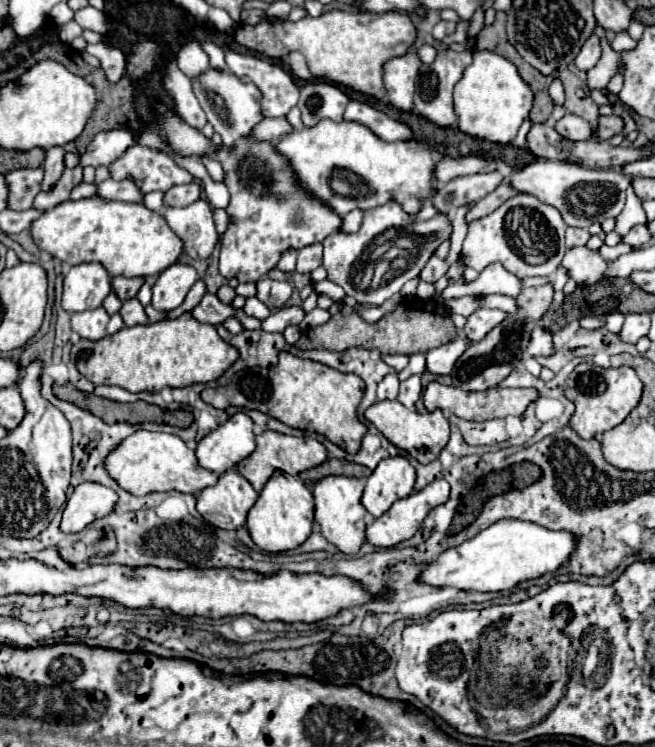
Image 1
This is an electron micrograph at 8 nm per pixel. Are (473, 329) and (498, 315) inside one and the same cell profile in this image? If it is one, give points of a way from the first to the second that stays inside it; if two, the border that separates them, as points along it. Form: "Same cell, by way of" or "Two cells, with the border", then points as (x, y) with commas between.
Same cell, by way of (486, 326)

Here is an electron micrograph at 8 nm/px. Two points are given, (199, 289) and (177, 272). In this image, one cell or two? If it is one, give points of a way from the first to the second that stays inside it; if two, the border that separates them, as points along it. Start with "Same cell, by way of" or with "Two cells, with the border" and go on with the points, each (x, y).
Two cells, with the border (164, 312), (174, 310), (174, 308), (182, 304), (186, 294), (200, 280)

